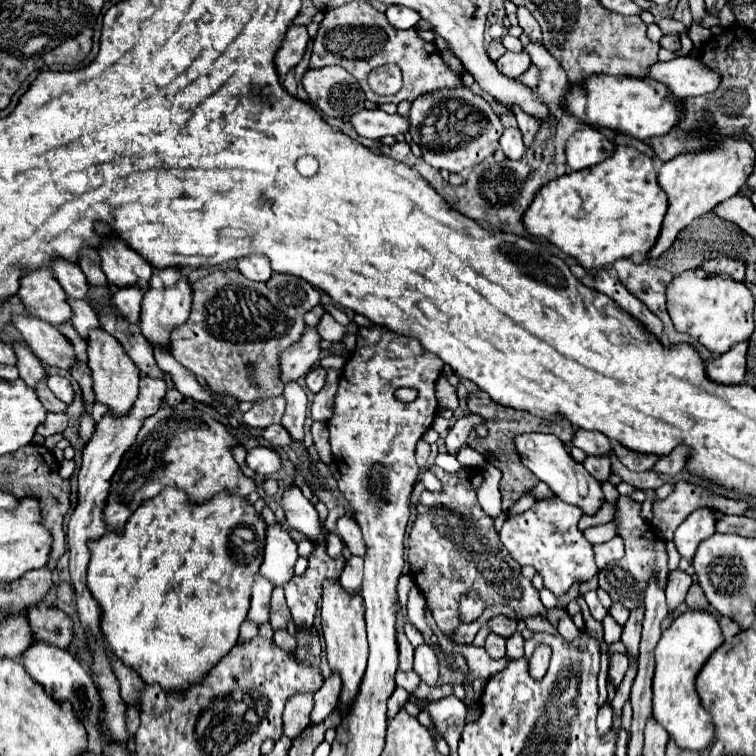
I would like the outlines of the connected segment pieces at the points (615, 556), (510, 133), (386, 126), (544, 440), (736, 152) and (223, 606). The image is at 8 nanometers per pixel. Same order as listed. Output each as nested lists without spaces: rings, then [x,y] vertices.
[[[615,536],[613,540],[609,542],[603,542],[603,544],[597,544],[595,548],[595,562],[597,562],[597,568],[605,568],[609,562],[615,562],[623,556],[625,552],[625,542],[621,536]]]
[[[507,128],[499,140],[501,144],[501,150],[505,152],[505,156],[509,160],[519,160],[525,152],[525,146],[523,146],[523,140],[521,140],[521,132],[519,128]]]
[[[381,108],[357,112],[357,116],[351,116],[351,124],[365,138],[383,138],[411,132],[409,116],[387,114]]]
[[[537,432],[519,434],[519,436],[515,436],[513,444],[515,444],[515,450],[517,450],[521,462],[539,480],[543,480],[553,490],[555,496],[559,496],[561,500],[565,500],[569,504],[577,504],[579,508],[583,508],[585,514],[595,514],[601,508],[601,504],[605,502],[603,492],[601,492],[601,484],[597,484],[597,480],[583,468],[583,464],[575,462],[567,454],[563,442],[557,436],[553,436],[553,434],[537,434]]]
[[[725,140],[715,150],[703,152],[703,154],[689,154],[689,156],[677,156],[677,160],[669,160],[669,164],[661,164],[659,168],[659,186],[667,194],[667,214],[661,226],[661,234],[655,242],[655,246],[649,250],[647,260],[659,258],[663,252],[667,252],[677,234],[689,226],[695,218],[711,212],[715,206],[725,202],[727,198],[735,196],[743,184],[745,176],[751,172],[755,160],[755,152],[745,140]]]
[[[163,488],[161,496],[155,496],[151,500],[145,500],[125,522],[121,532],[105,532],[97,540],[89,540],[89,572],[87,572],[87,586],[93,594],[93,598],[99,602],[103,616],[101,616],[101,630],[105,636],[105,642],[109,644],[111,652],[121,658],[125,664],[135,668],[139,676],[147,684],[161,684],[165,690],[185,690],[189,684],[195,684],[217,664],[237,642],[239,638],[239,626],[243,624],[247,610],[249,610],[249,598],[251,598],[251,586],[253,576],[257,574],[261,560],[263,560],[263,548],[265,548],[265,536],[267,536],[267,524],[263,516],[255,510],[255,506],[247,500],[247,496],[239,496],[235,492],[223,490],[221,494],[215,494],[213,500],[207,500],[203,504],[195,504],[187,500],[187,494],[181,488]]]

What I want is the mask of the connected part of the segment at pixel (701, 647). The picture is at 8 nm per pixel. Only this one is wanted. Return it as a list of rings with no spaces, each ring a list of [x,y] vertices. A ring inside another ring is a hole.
[[[687,610],[671,622],[655,648],[653,718],[669,732],[679,748],[701,752],[713,740],[711,714],[699,702],[695,692],[695,676],[721,642],[723,636],[715,614],[707,610]]]

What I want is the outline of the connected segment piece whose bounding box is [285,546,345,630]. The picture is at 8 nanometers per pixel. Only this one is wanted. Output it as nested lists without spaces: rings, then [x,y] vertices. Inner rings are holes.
[[[319,546],[309,556],[309,566],[305,574],[293,576],[293,580],[285,584],[285,598],[297,630],[313,626],[317,604],[323,592],[323,582],[338,580],[344,566],[343,554],[333,559],[327,554],[326,548]]]

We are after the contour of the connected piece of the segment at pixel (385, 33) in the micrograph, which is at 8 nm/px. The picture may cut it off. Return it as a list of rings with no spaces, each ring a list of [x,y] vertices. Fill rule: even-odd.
[[[351,2],[341,8],[333,8],[325,12],[325,18],[313,40],[309,68],[323,68],[329,64],[339,64],[345,70],[349,70],[361,84],[367,100],[377,106],[385,102],[393,102],[393,104],[399,104],[403,100],[413,102],[417,96],[427,94],[431,90],[461,86],[461,80],[443,64],[435,44],[429,44],[423,38],[419,38],[415,30],[395,30],[385,20],[385,14],[377,12],[367,2]],[[381,64],[399,64],[403,68],[403,88],[393,96],[377,96],[375,92],[371,92],[367,84],[367,74]]]

